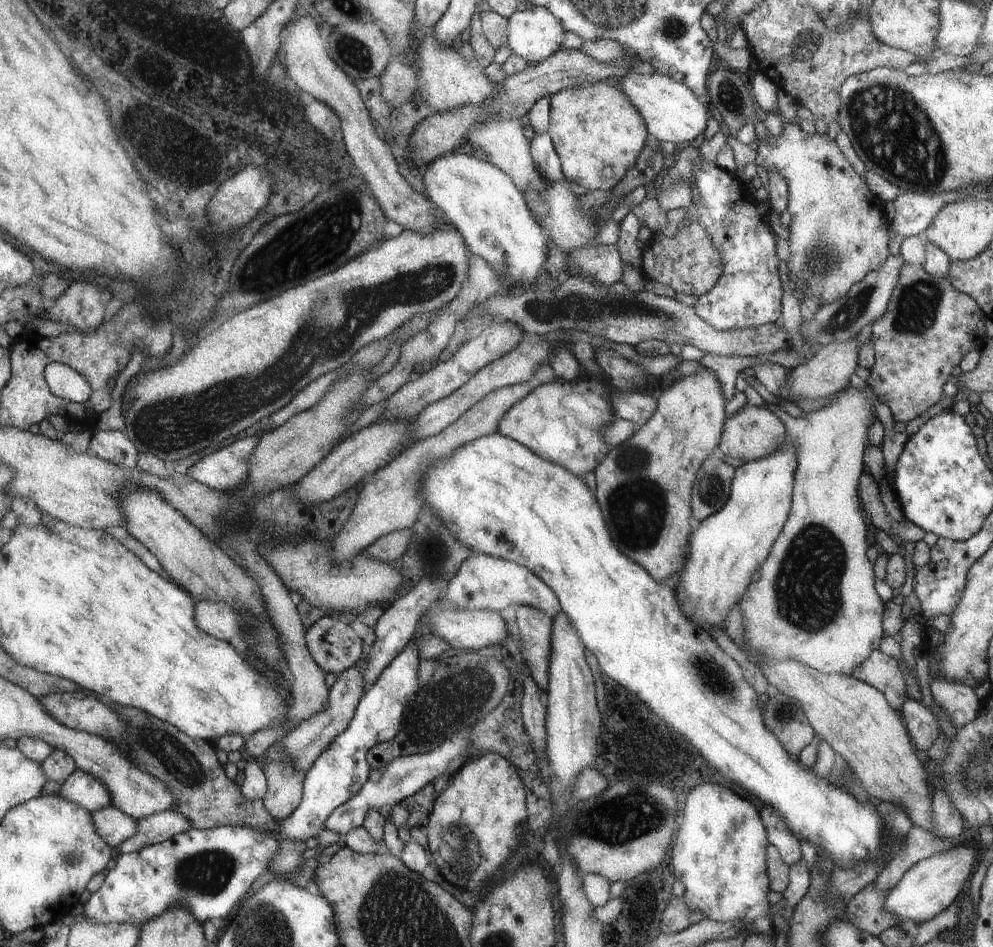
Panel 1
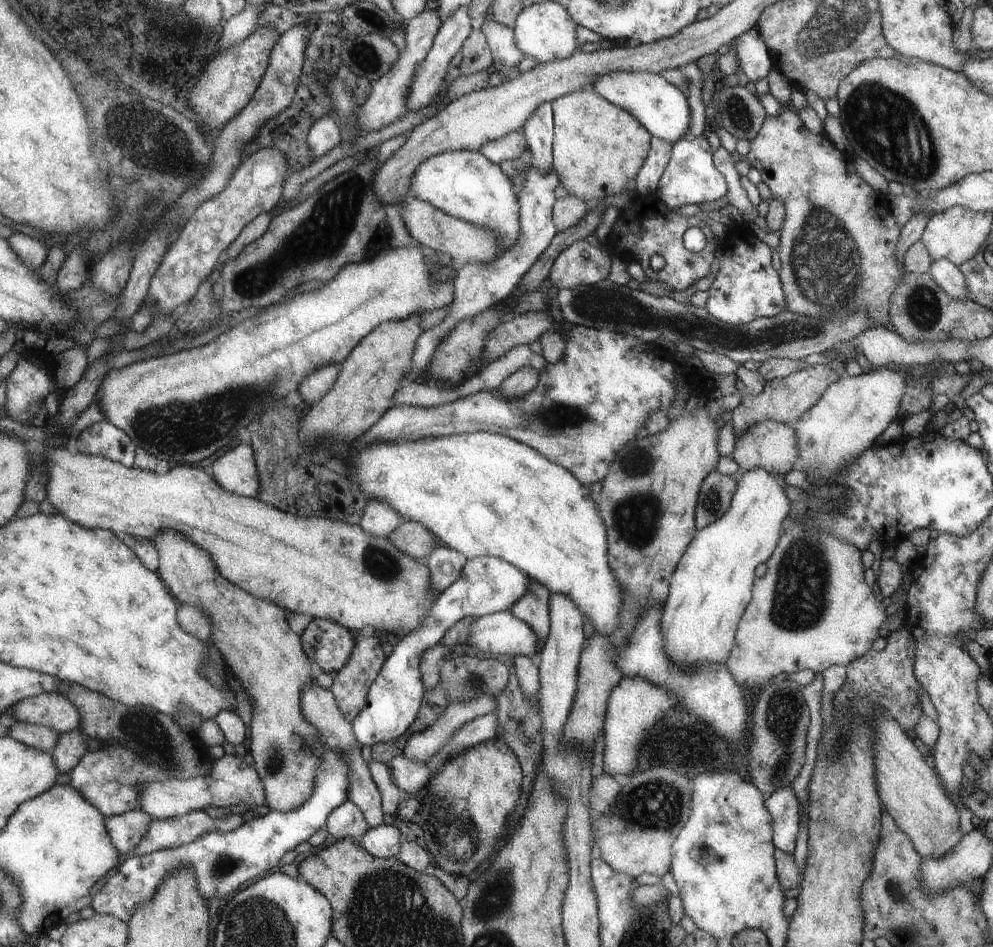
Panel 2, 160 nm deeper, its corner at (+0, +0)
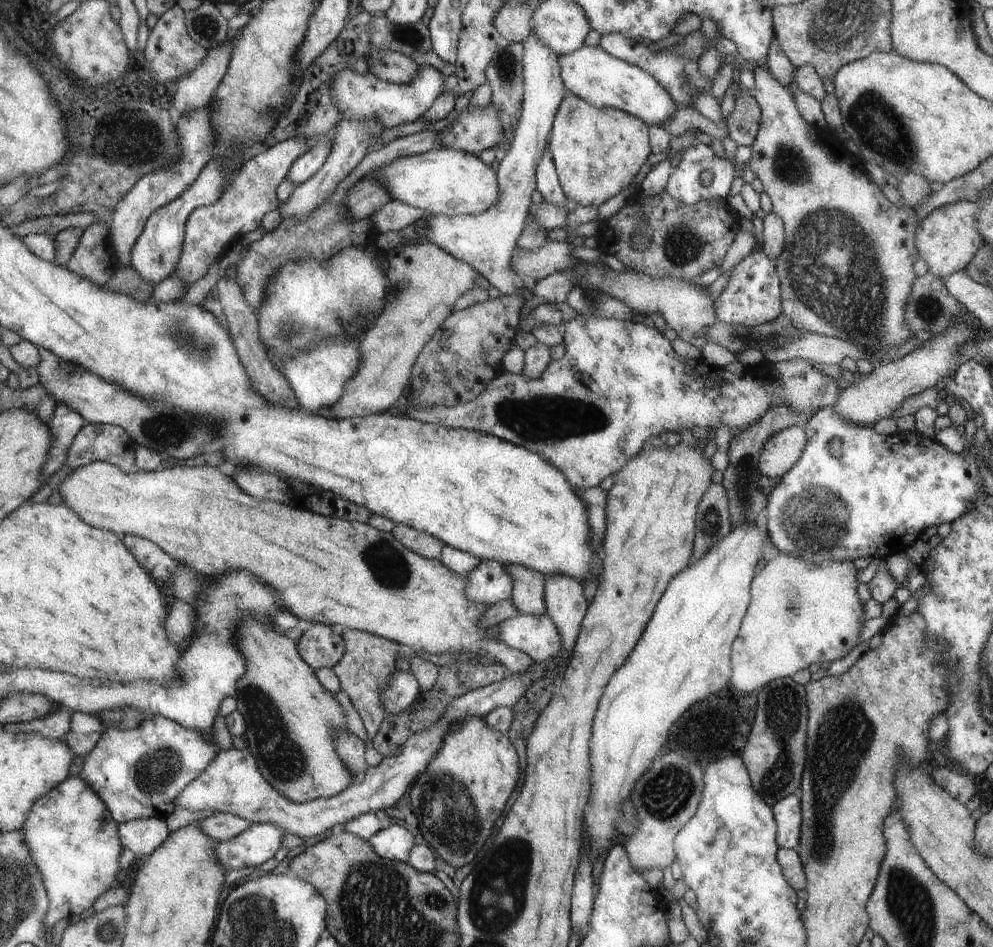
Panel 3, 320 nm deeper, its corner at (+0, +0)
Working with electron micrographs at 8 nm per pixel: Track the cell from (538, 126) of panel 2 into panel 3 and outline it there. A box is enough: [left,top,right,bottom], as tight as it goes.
[535,142,575,208]

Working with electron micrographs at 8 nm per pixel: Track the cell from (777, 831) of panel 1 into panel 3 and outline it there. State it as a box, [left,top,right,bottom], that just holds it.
[771,794,801,849]

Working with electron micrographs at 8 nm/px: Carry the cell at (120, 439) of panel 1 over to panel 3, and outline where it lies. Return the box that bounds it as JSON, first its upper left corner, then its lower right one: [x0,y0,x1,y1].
[29,423,139,503]

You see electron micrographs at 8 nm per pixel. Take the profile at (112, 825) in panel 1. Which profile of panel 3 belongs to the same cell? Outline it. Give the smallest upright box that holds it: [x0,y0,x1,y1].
[119,817,169,856]

